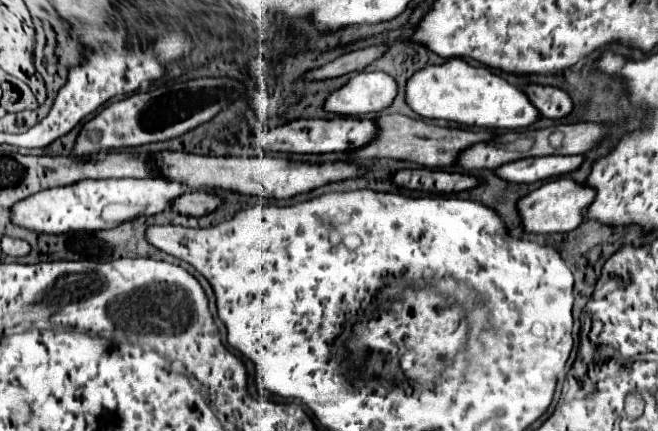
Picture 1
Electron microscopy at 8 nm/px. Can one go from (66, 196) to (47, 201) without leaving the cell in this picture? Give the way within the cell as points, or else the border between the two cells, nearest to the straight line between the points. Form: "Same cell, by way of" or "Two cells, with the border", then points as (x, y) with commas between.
Same cell, by way of (58, 205)

